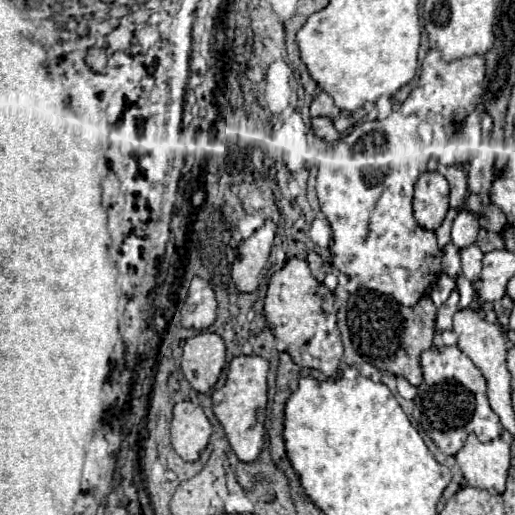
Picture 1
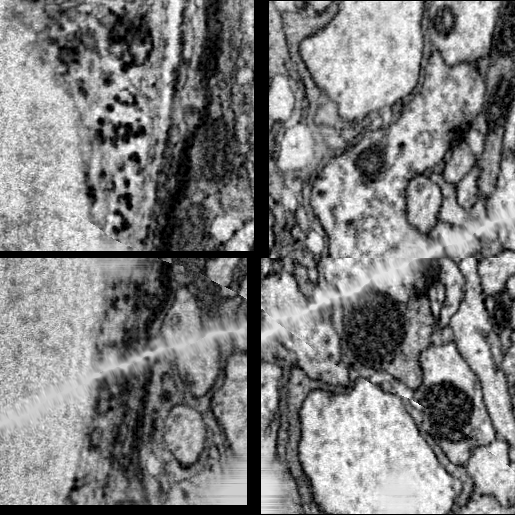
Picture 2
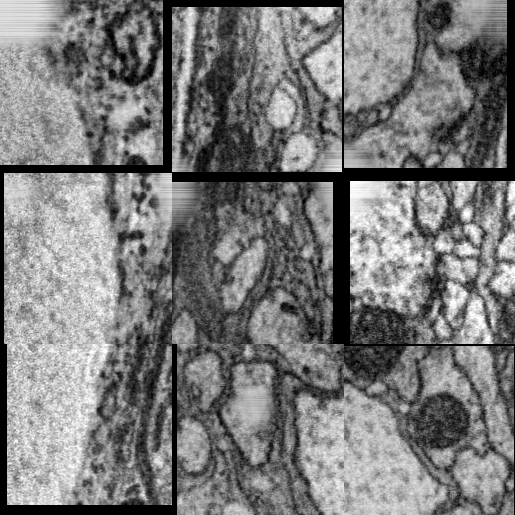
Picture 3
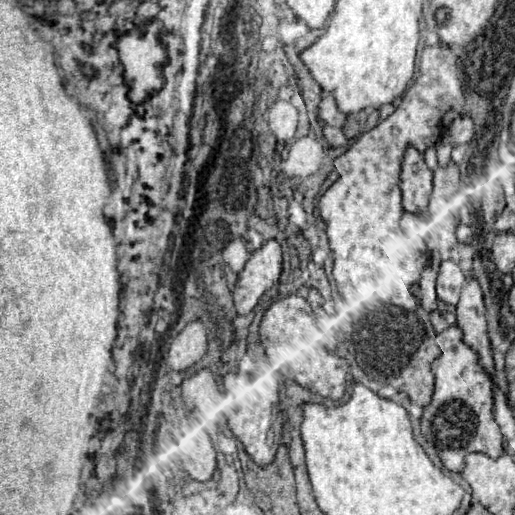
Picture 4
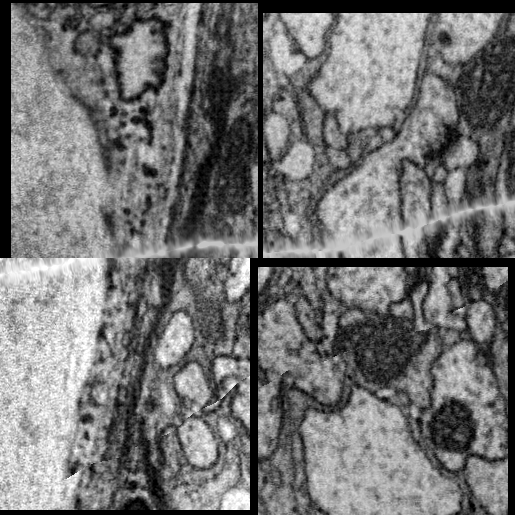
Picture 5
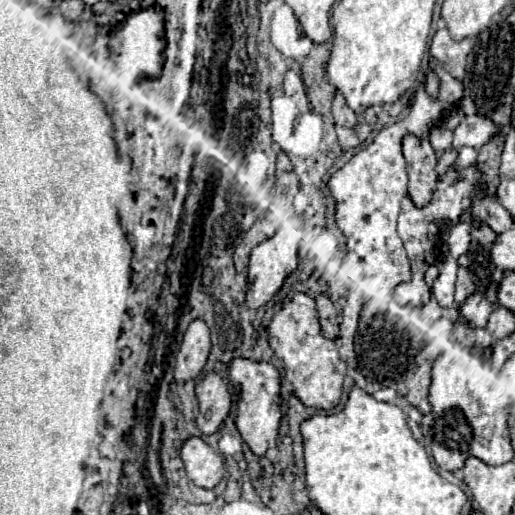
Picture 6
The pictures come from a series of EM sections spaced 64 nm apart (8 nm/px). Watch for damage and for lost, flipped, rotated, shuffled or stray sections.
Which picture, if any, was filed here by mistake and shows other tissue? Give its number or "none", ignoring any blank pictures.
none

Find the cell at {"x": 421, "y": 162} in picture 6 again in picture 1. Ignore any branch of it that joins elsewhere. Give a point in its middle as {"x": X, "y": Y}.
{"x": 432, "y": 194}

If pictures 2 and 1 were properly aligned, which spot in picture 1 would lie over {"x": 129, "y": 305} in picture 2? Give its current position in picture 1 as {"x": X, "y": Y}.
{"x": 143, "y": 319}

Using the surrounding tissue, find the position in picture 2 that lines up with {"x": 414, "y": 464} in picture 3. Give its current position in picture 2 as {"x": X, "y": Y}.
{"x": 431, "y": 461}

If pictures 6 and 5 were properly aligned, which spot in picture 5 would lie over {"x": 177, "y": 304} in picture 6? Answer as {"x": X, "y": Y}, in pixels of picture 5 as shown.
{"x": 159, "y": 300}

